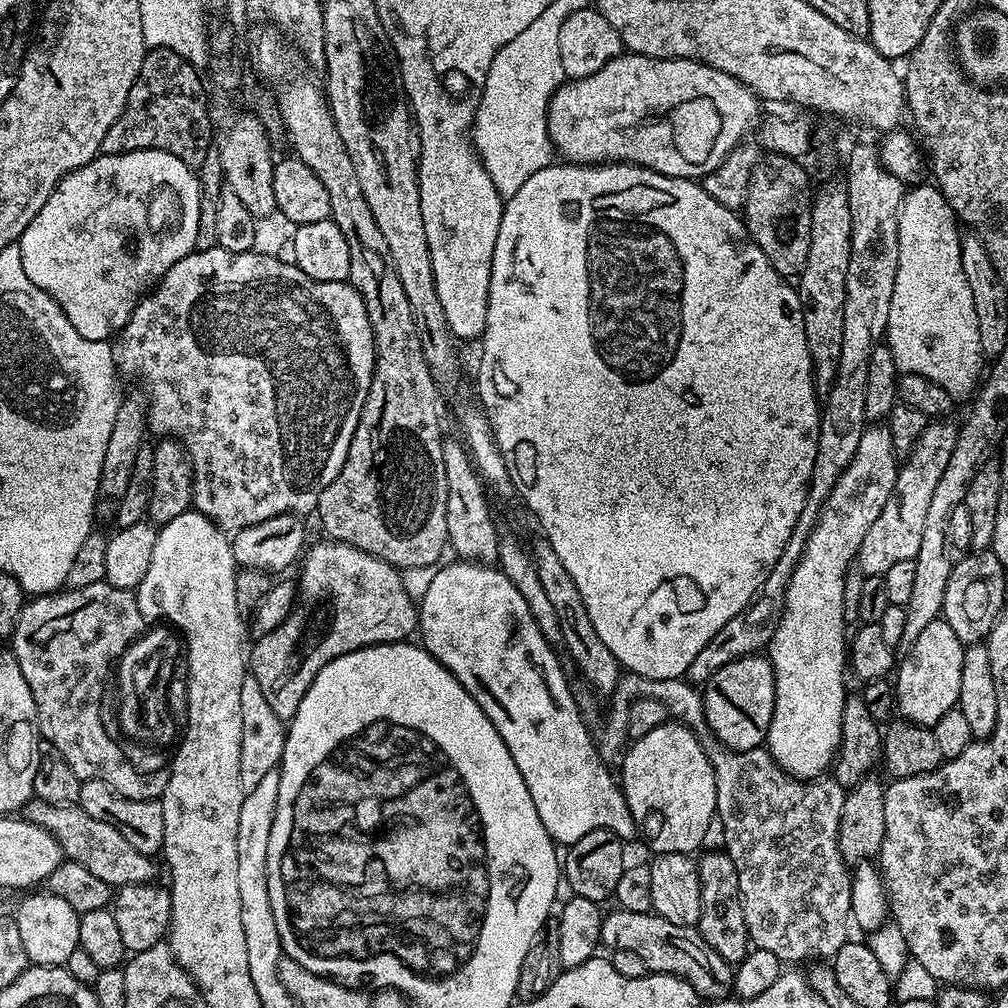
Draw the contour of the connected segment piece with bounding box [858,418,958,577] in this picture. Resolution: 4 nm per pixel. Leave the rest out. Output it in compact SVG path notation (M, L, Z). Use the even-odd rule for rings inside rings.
M936 418L928 423L905 459L909 460L899 465L896 490L891 500L874 526L866 530L866 538L862 538L858 563L865 577L883 577L884 572L897 562L916 559L918 546L922 542L922 525L926 522L926 509L930 506L934 486L938 486L938 478L942 478L942 470L946 470L946 462L950 462L950 454L954 451L958 428L950 421L948 418Z

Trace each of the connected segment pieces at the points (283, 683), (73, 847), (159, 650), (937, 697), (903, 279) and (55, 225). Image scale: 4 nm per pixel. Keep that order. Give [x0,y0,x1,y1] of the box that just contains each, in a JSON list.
[[250,538,420,722],[23,798,157,886],[118,627,182,744],[894,618,965,726],[886,182,982,398],[18,148,200,340]]

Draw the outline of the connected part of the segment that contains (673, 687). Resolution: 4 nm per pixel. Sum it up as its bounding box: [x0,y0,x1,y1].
[598,674,852,962]

